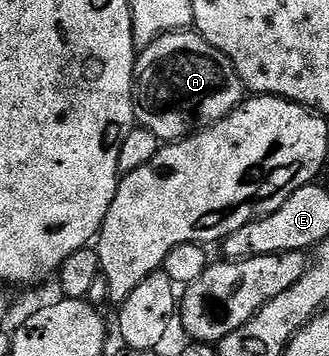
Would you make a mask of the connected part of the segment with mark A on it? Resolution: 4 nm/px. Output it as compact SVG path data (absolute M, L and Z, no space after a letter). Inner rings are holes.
M194 30L170 31L159 35L147 47L138 52L135 61L135 117L138 126L149 129L161 141L187 139L196 131L204 131L221 121L233 109L237 109L245 98L245 88L233 61L225 57L209 41L205 41Z

